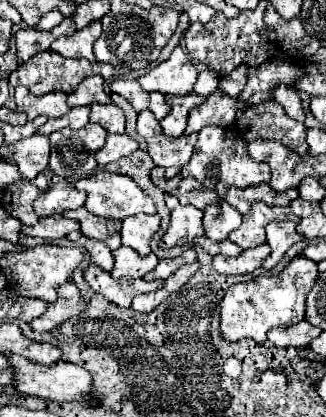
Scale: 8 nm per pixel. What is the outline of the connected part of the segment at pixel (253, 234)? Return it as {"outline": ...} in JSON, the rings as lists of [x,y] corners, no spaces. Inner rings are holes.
{"outline":[[[253,203],[251,211],[243,215],[243,223],[235,229],[229,239],[237,243],[241,249],[253,249],[265,243],[265,227],[271,221],[295,221],[299,219],[291,213],[289,207],[269,207],[265,203]]]}

